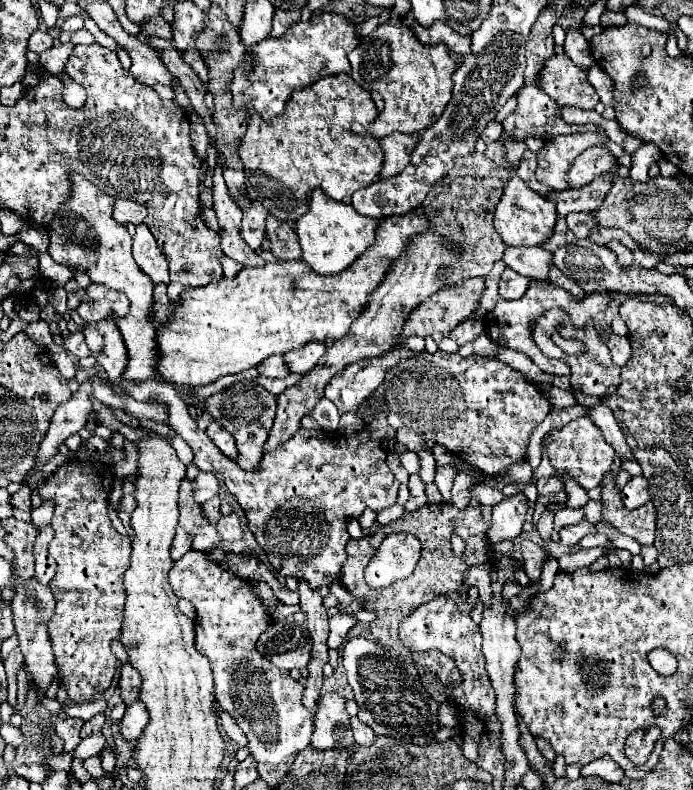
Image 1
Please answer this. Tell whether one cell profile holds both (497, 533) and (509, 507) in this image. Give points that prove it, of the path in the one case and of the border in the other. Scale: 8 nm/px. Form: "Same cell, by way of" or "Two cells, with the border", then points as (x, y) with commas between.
Same cell, by way of (506, 524)

